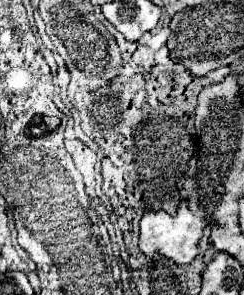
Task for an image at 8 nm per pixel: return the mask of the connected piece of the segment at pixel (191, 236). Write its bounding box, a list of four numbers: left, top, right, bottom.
[140,203,210,265]

